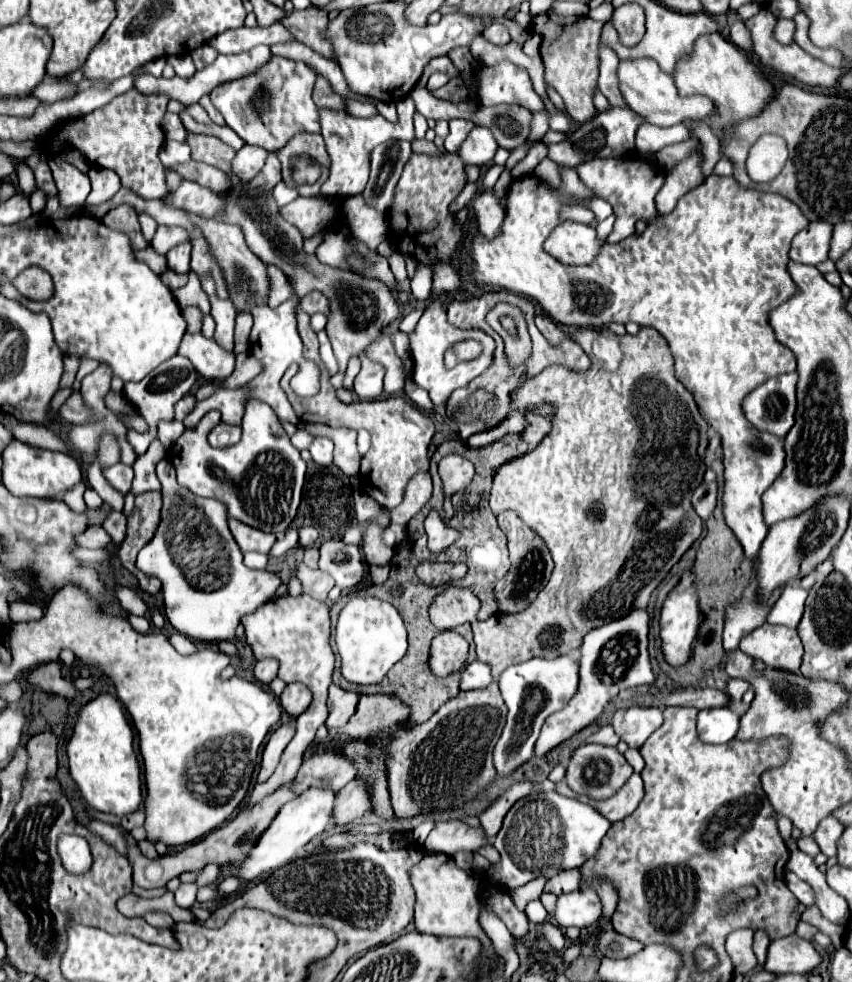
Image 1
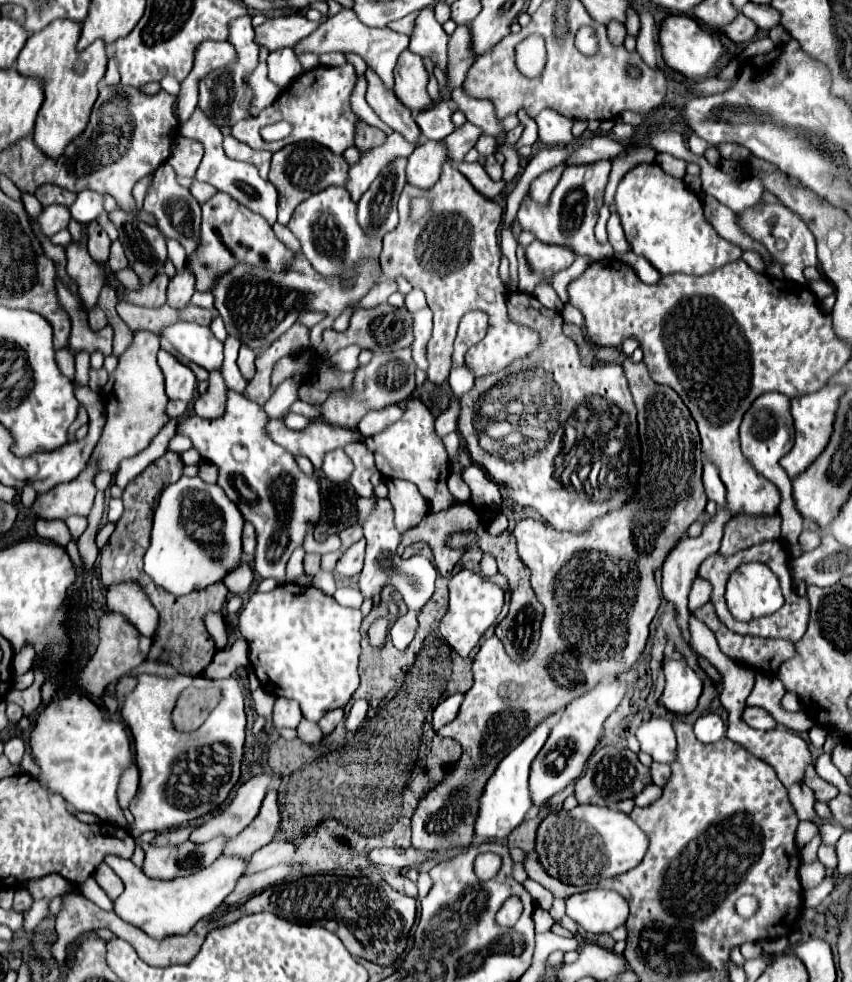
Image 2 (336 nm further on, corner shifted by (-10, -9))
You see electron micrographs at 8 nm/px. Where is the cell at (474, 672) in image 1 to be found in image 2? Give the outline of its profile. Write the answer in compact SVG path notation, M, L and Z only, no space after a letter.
M453 694L435 708L435 712L433 712L433 730L443 728L445 724L449 724L457 716L457 708L461 706L461 700L463 700L463 694Z

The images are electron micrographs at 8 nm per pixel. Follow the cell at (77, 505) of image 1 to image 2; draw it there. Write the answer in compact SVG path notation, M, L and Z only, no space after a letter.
M87 466L77 478L73 478L71 482L65 484L57 484L57 488L45 492L45 494L37 494L35 502L33 502L33 512L37 514L37 518L45 518L45 520L65 520L71 514L77 516L87 516L91 506L93 506L93 498L95 498L95 476L97 476L97 468L95 466Z

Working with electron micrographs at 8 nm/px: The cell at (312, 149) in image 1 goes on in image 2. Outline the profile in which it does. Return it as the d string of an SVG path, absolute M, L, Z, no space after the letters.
M295 142L273 154L269 182L279 192L279 218L277 222L287 226L293 210L315 192L321 192L329 186L345 186L349 180L349 164L343 156L333 154L329 148L317 142Z

